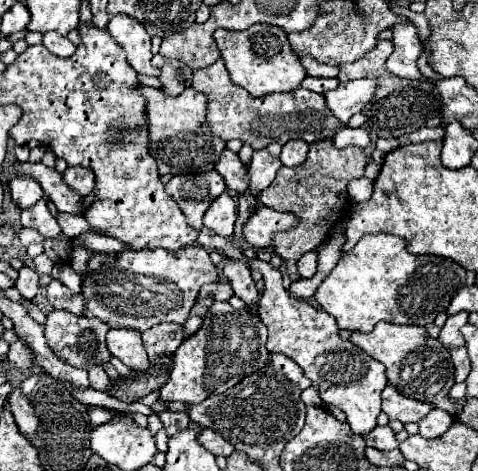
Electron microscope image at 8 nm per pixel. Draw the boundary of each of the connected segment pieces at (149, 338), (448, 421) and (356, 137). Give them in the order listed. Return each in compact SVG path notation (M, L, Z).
M159 324L141 334L143 345L149 360L157 360L161 354L175 352L183 342L183 326L181 324Z
M433 408L425 420L419 422L419 434L427 440L437 440L439 436L443 436L447 432L447 428L451 428L451 424L455 422L455 418L439 408Z
M343 128L333 136L333 144L337 148L345 146L359 146L359 148L369 148L371 144L371 134L365 128Z

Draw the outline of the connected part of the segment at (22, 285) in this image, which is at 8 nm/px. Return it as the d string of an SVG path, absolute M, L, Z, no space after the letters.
M23 266L19 270L19 278L15 282L15 288L21 292L23 298L33 300L37 290L39 290L39 274L35 270L31 270L29 266Z

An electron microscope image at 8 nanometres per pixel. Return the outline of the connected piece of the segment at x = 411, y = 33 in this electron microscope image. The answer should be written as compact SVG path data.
M393 24L389 28L393 32L393 44L395 50L387 60L387 68L401 78L417 78L417 80L425 80L421 76L421 72L417 70L417 58L423 52L421 40L417 36L417 28L413 24Z

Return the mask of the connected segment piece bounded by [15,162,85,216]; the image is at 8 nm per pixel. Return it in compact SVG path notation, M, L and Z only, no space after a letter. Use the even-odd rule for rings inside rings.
M17 162L15 170L17 170L17 176L21 176L21 174L33 176L41 184L45 196L55 204L55 208L59 212L77 214L77 216L85 212L83 198L63 182L63 176L55 168L47 168L41 162L39 164Z

